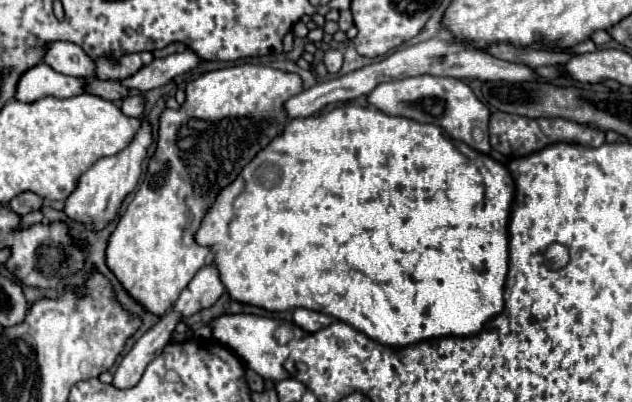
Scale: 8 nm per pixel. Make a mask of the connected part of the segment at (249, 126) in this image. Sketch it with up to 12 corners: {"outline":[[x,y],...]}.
{"outline":[[235,65],[159,115],[107,265],[163,315],[221,189],[279,137],[297,73]]}

